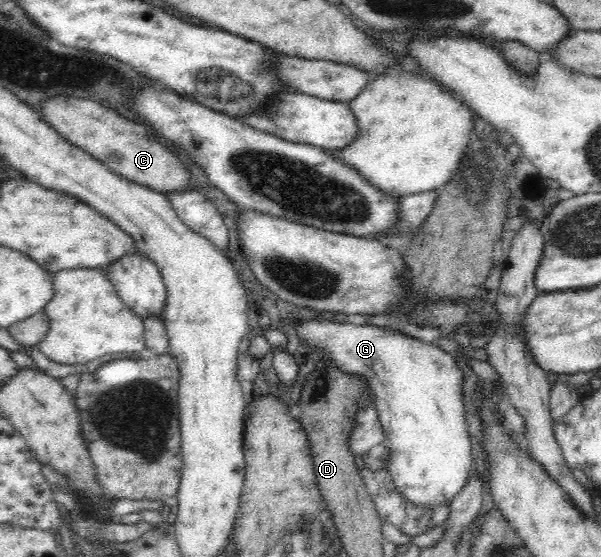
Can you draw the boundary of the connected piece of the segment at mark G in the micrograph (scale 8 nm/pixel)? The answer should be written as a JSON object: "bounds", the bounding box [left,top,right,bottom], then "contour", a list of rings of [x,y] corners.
{"bounds":[295,317,472,511],"contour":[[[313,317],[304,319],[295,329],[300,338],[332,356],[340,370],[363,376],[367,380],[376,409],[376,420],[380,421],[384,431],[382,444],[385,447],[385,466],[388,467],[394,487],[404,495],[404,499],[414,507],[432,511],[451,502],[464,488],[472,472],[470,435],[464,421],[464,376],[455,355],[444,352],[432,343],[424,344],[414,337],[392,333],[370,324],[329,322]]]}

